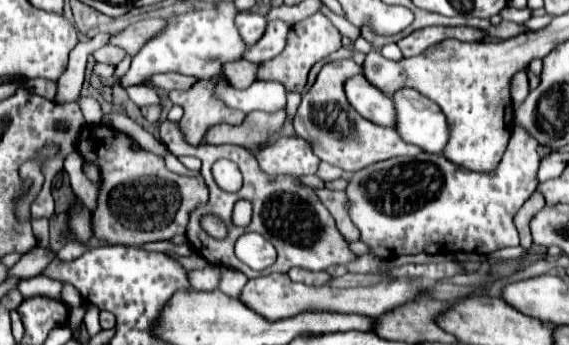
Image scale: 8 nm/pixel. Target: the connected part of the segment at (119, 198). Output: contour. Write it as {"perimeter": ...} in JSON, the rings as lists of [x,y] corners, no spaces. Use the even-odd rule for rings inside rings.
{"perimeter":[[[85,124],[79,142],[77,152],[83,156],[85,162],[95,164],[101,172],[101,188],[97,196],[97,208],[91,214],[91,228],[93,236],[99,240],[105,240],[109,244],[125,244],[125,246],[143,246],[147,242],[157,240],[171,240],[177,234],[185,234],[185,226],[189,220],[189,212],[197,206],[207,202],[207,184],[201,176],[179,176],[171,170],[167,170],[165,160],[157,154],[151,154],[143,148],[133,150],[131,138],[125,132],[115,130],[107,124]]]}

